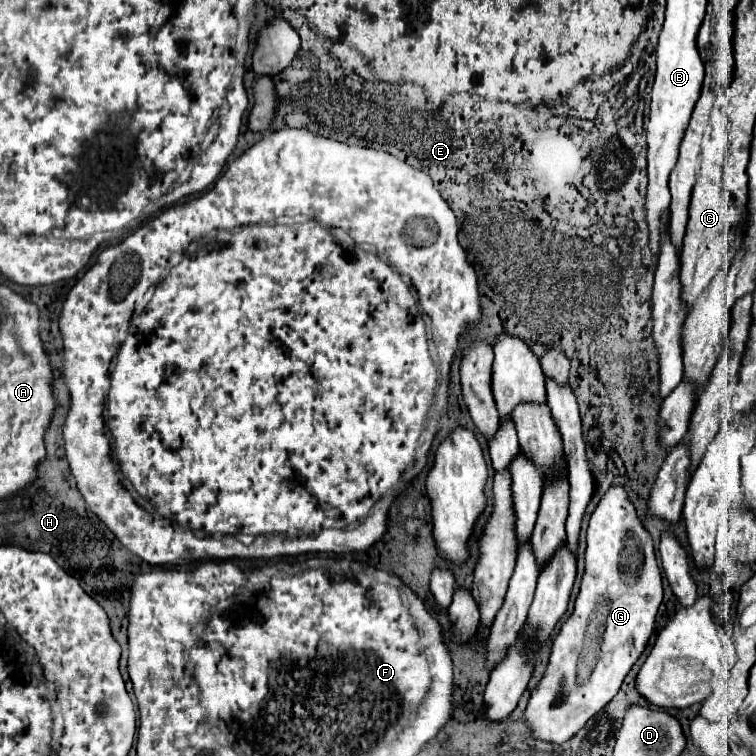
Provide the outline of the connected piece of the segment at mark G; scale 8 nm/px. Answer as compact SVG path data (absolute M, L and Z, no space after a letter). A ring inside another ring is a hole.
M611 485L607 493L597 503L589 527L587 527L587 549L585 549L585 573L581 579L581 589L575 599L575 607L571 617L561 625L559 635L551 645L549 665L543 673L543 679L531 691L529 705L525 709L525 719L533 731L533 737L565 743L573 737L597 711L601 711L619 691L625 675L631 665L643 653L655 623L657 609L661 605L663 589L661 589L661 571L655 559L653 539L643 527L629 495L623 487Z

